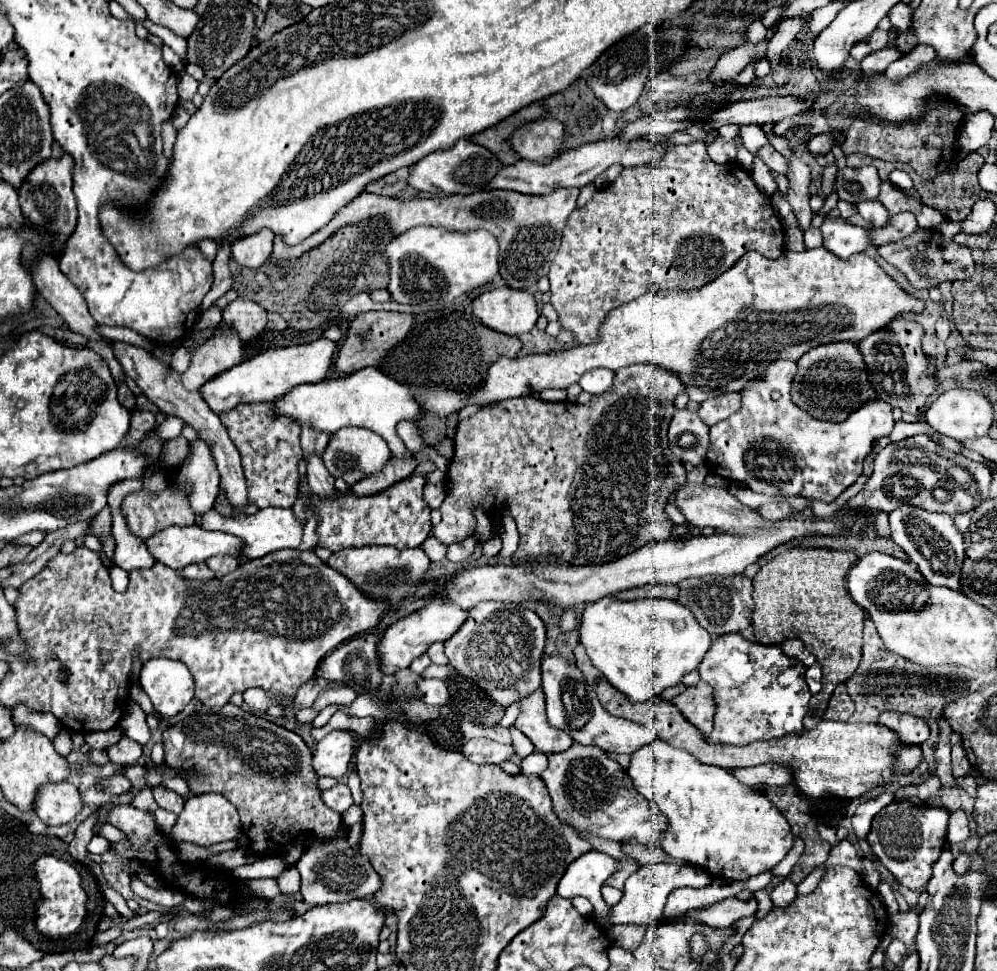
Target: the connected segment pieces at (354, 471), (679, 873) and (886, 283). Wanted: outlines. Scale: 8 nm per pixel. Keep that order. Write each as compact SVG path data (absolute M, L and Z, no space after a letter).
M359 427L339 429L331 437L331 441L323 453L323 463L325 463L327 471L333 477L341 477L347 485L355 485L359 481L359 477L375 475L375 473L383 471L383 467L387 465L389 459L391 459L391 453L389 453L385 439L369 429L359 429Z
M657 863L657 865L643 865L637 869L627 881L623 889L621 901L613 907L611 921L613 923L625 923L625 925L649 925L655 917L663 913L667 895L677 887L691 887L701 889L711 885L713 877L705 873L705 869L697 869L693 865L677 865L677 863Z
M817 247L817 249L805 249L801 253L793 253L793 251L787 251L787 255L781 255L779 259L765 259L761 257L759 253L755 251L749 251L745 253L745 257L741 257L737 261L737 265L733 265L733 269L725 271L721 277L717 277L715 281L711 281L709 285L703 285L701 289L693 289L693 291L657 291L657 293L647 293L647 295L641 295L637 299L633 299L629 305L623 305L615 311L611 311L607 315L607 319L601 323L601 329L599 329L599 337L593 341L593 343L587 343L587 345L575 345L575 347L569 347L569 349L563 349L563 351L551 351L551 353L543 353L543 355L523 355L523 357L515 357L515 359L507 359L507 357L499 357L491 367L489 367L489 373L485 375L485 381L481 381L481 385L477 385L477 389L473 389L473 393L451 393L451 389L417 389L417 385L409 385L409 389L413 393L417 393L417 403L421 407L421 415L423 413L433 413L441 419L447 419L449 415L453 415L455 411L467 407L467 405L489 405L493 401L501 401L501 399L509 399L509 397L525 397L525 395L539 395L543 389L551 387L551 389L567 389L571 387L573 383L579 383L581 375L589 369L595 369L595 367L607 367L607 369L621 369L623 365L635 365L635 363L649 363L649 365L657 365L669 373L675 373L675 377L681 379L681 383L685 385L687 389L687 395L691 401L697 401L697 403L703 403L707 401L709 397L719 397L719 395L725 395L725 393L731 393L731 391L741 391L745 383L739 383L739 379L743 381L749 381L753 379L755 375L763 373L765 367L769 367L775 359L791 359L791 361L799 361L803 353L807 353L809 349L821 345L821 343L831 343L831 341L861 341L865 339L867 335L871 335L873 331L885 327L893 317L901 315L901 313L907 313L907 311L913 311L913 313L919 313L923 311L923 301L907 295L871 257L867 257L865 253L857 253L853 257L849 257L847 261L835 257L831 251L827 251L825 247Z

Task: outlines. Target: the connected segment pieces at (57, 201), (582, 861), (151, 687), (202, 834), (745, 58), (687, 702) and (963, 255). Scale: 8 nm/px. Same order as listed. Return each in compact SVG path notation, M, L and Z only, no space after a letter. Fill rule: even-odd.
M65 153L59 159L47 159L41 161L31 173L25 177L21 187L17 189L19 205L25 217L43 229L49 229L55 233L55 249L61 249L63 243L69 239L69 235L75 231L77 223L77 201L73 195L73 157Z
M587 851L577 857L561 877L557 885L557 893L565 899L573 899L577 895L587 897L595 907L595 917L609 917L609 907L601 897L601 885L619 869L619 861L601 851Z
M149 659L139 683L163 717L175 717L195 697L193 675L185 663L175 659Z
M191 795L185 801L185 809L179 813L177 823L173 825L173 829L169 833L165 833L165 837L169 839L169 843L175 847L183 841L189 841L193 845L201 845L201 847L209 847L221 841L231 841L237 839L241 833L241 823L239 823L239 813L235 809L235 805L231 805L223 795Z
M769 37L761 39L759 43L747 43L741 45L737 49L731 49L729 53L725 53L717 65L713 67L713 71L709 73L709 83L717 85L723 81L733 81L749 63L757 63L759 59L763 59L767 55L767 47L769 47Z
M699 681L695 687L687 687L681 695L673 699L673 705L681 711L681 715L697 727L701 735L709 735L713 731L713 691L705 681Z
M917 229L911 237L879 245L877 251L879 257L883 257L893 267L897 267L915 289L931 289L943 281L969 279L975 271L971 251L963 245L957 245L955 241L943 241L939 231L935 229Z

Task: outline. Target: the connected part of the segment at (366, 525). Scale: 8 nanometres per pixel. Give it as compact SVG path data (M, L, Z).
M411 475L393 489L373 497L355 497L353 493L339 493L335 501L319 501L313 497L313 507L319 519L319 547L341 551L347 547L391 545L397 549L419 547L431 531L431 509L423 501L425 475Z

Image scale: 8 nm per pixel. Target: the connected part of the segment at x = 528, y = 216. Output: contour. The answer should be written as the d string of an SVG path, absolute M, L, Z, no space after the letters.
M571 187L555 189L547 197L491 189L491 191L479 191L473 195L439 195L439 197L409 199L409 201L395 199L395 197L383 197L383 195L375 195L375 193L361 193L341 213L337 213L323 229L313 233L303 243L295 245L295 247L287 247L279 237L275 237L271 259L273 259L273 265L279 265L281 261L297 259L303 253L307 253L309 249L321 245L337 229L341 229L345 225L361 225L373 217L383 217L393 235L401 235L419 225L445 227L445 229L457 231L457 233L487 229L489 233L495 235L495 239L499 243L499 275L505 279L505 283L509 287L527 289L527 287L535 285L543 275L549 273L549 265L561 243L561 229L565 227L569 213L575 209L577 197L579 197L579 189L571 189Z

